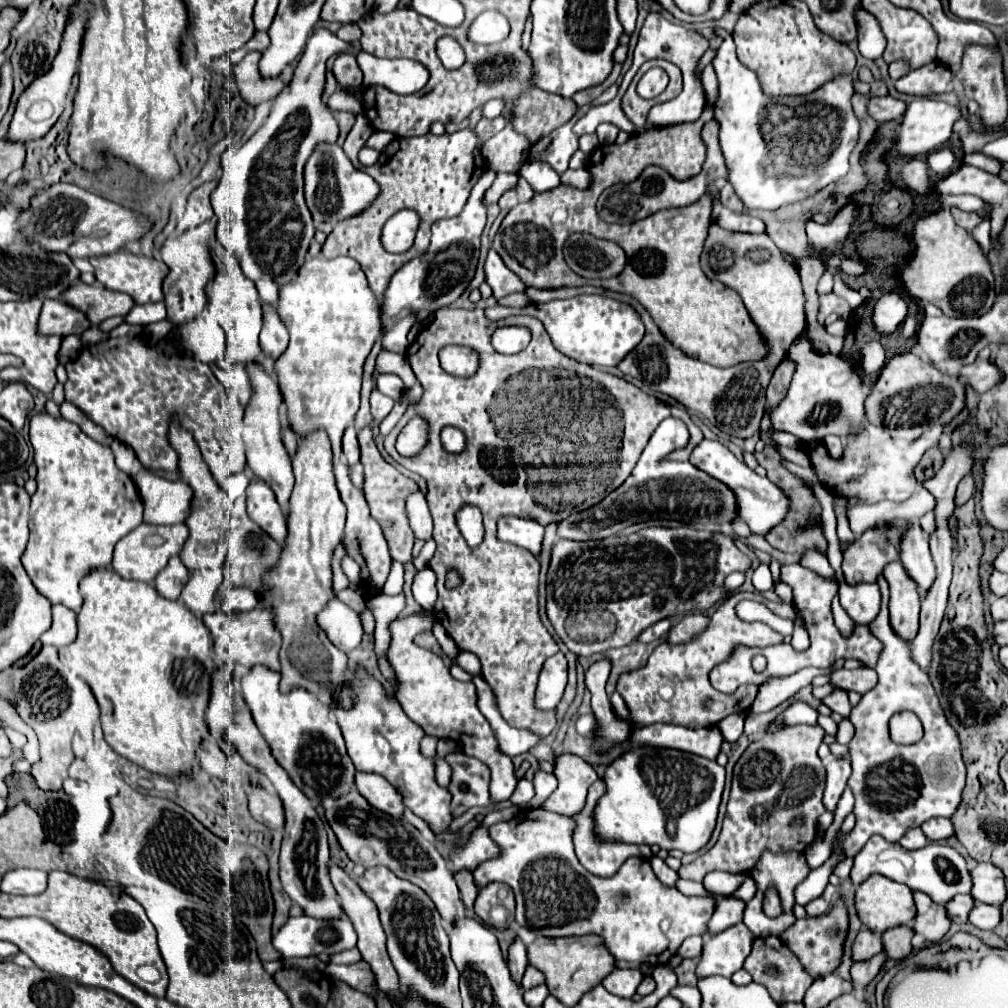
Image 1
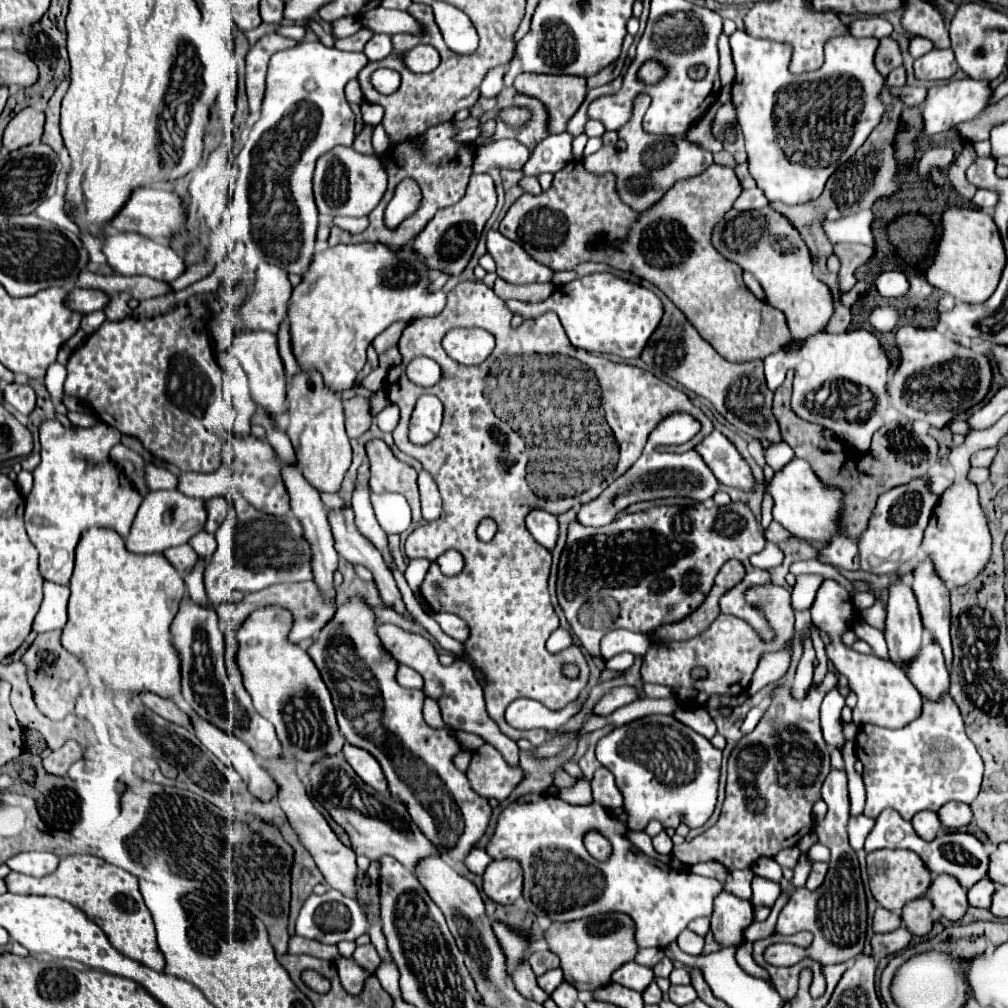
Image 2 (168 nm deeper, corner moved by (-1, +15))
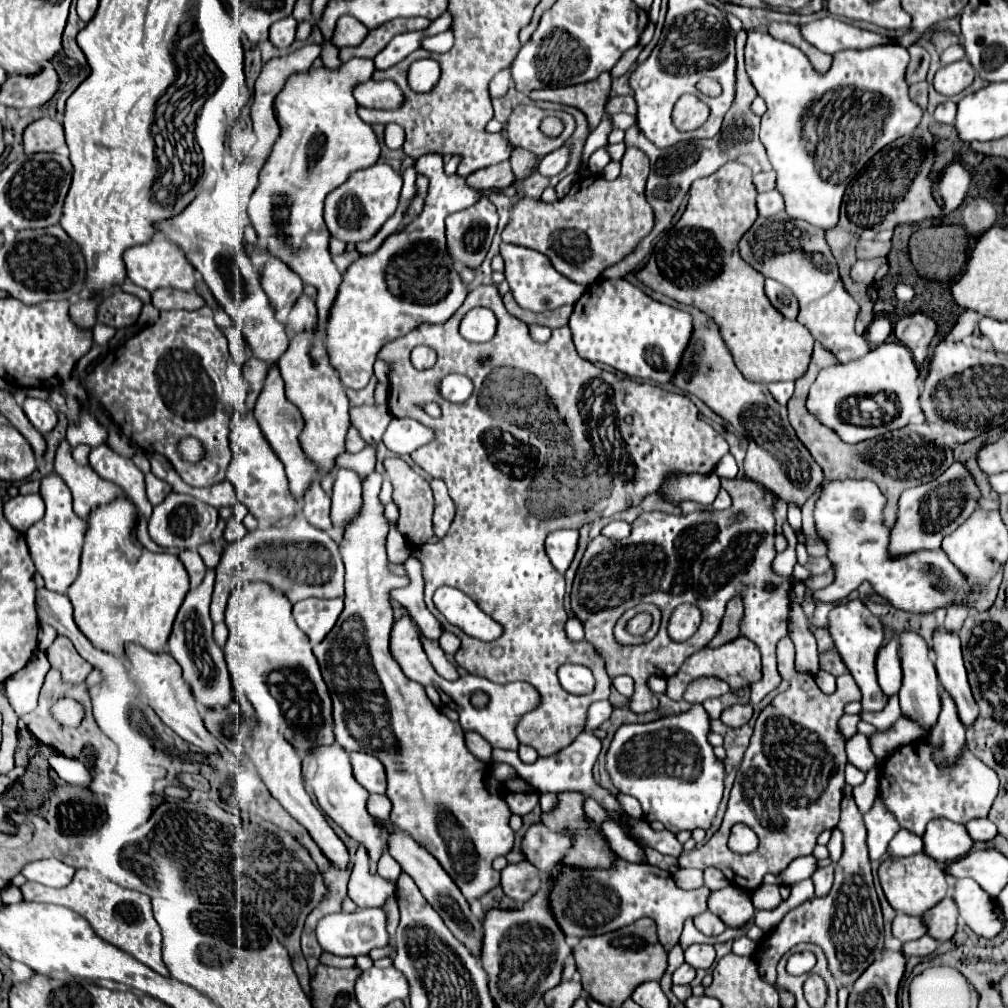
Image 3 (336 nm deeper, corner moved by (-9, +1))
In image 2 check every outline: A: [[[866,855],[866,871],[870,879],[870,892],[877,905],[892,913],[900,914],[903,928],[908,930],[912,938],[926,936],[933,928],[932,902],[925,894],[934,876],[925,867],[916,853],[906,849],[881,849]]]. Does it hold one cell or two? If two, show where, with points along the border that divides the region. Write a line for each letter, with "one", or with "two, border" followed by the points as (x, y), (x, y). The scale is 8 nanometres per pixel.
A: two, border (924, 896), (911, 900), (901, 910), (900, 914)

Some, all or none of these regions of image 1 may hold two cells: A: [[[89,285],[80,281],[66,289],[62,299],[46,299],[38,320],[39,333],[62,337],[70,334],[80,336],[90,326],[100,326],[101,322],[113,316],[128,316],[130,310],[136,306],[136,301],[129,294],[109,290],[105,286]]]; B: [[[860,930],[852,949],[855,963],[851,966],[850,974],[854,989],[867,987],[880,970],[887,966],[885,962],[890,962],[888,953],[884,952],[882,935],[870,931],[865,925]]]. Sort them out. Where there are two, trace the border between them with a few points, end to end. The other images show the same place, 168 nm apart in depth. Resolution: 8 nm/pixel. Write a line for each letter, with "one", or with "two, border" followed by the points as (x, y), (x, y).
A: two, border (63, 298), (81, 311), (92, 325)
B: two, border (883, 951), (868, 957), (854, 961)

